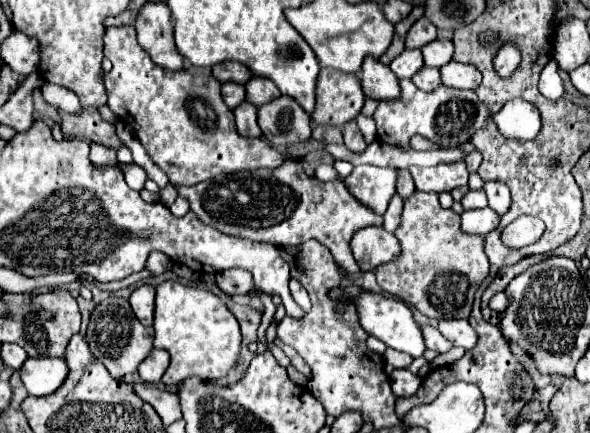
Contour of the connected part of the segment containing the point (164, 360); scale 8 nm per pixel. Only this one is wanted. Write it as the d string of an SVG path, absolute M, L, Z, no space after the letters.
M154 348L154 350L148 354L148 358L138 366L138 374L140 374L140 378L142 378L144 382L156 384L156 382L160 382L160 378L162 378L162 374L166 372L168 364L170 364L170 354L168 354L166 350Z

